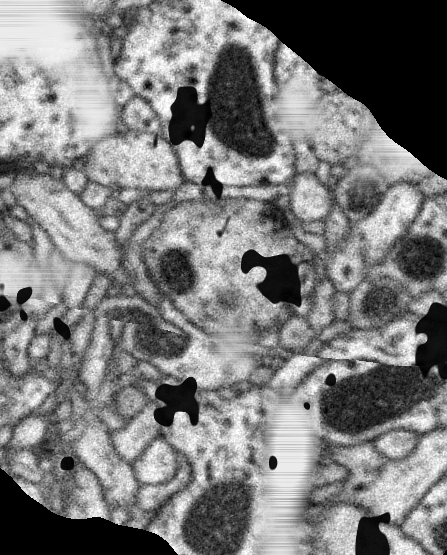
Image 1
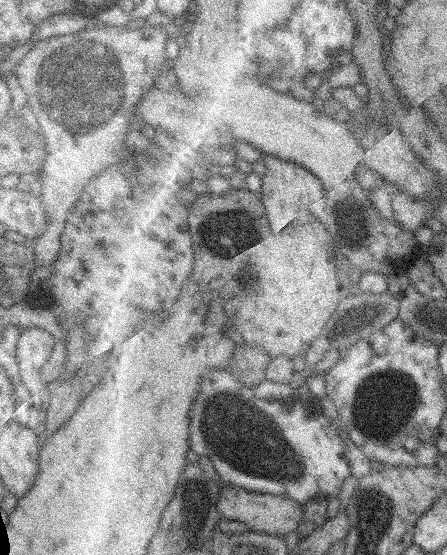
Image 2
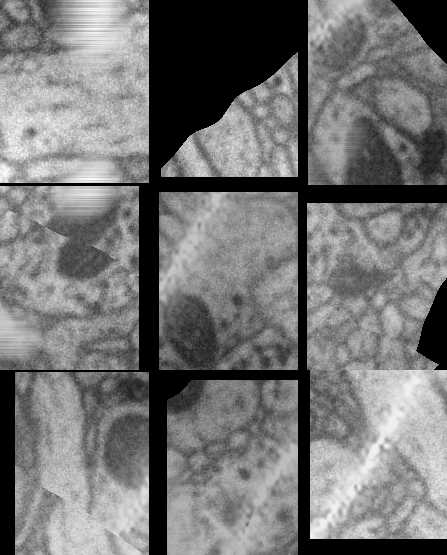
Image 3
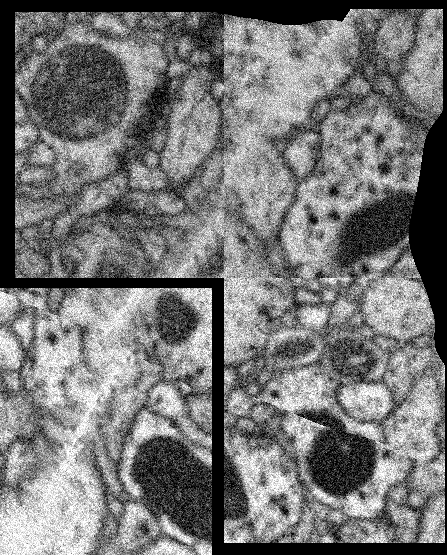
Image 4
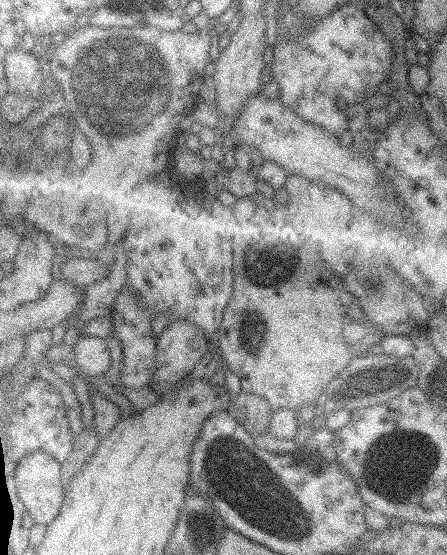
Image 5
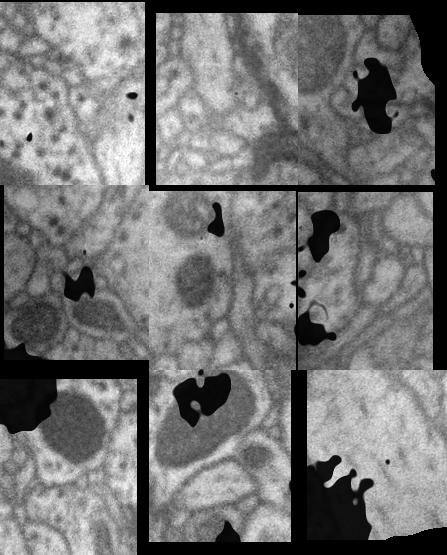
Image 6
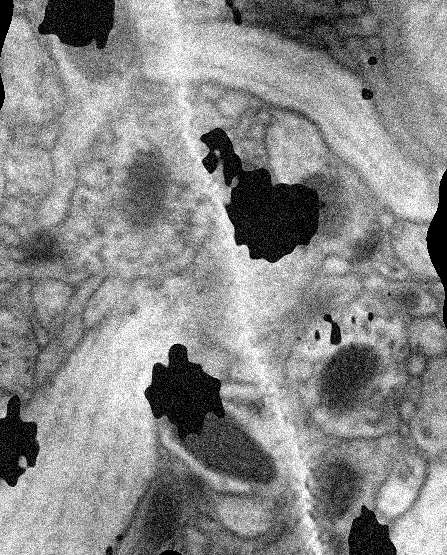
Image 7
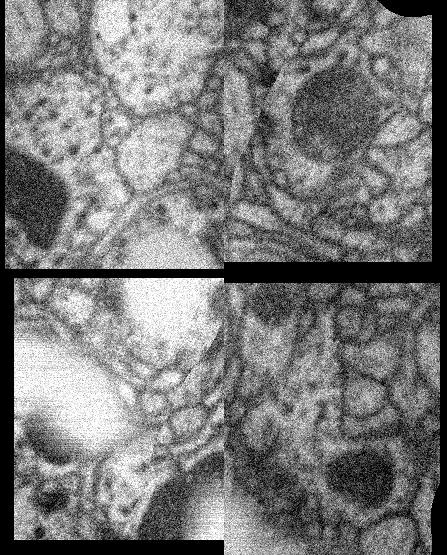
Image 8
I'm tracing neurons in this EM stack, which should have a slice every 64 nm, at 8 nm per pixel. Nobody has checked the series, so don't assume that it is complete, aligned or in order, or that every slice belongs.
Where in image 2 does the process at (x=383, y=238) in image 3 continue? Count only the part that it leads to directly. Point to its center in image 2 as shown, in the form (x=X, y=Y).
(x=35, y=346)

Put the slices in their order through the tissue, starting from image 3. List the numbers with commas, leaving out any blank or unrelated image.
3, 7, 2, 5, 6, 4, 8, 1

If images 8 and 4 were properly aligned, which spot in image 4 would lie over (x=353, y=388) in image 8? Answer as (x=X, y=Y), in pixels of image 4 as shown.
(x=18, y=341)

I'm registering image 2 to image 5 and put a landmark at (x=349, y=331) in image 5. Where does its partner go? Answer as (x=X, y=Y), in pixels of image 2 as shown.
(x=337, y=271)

